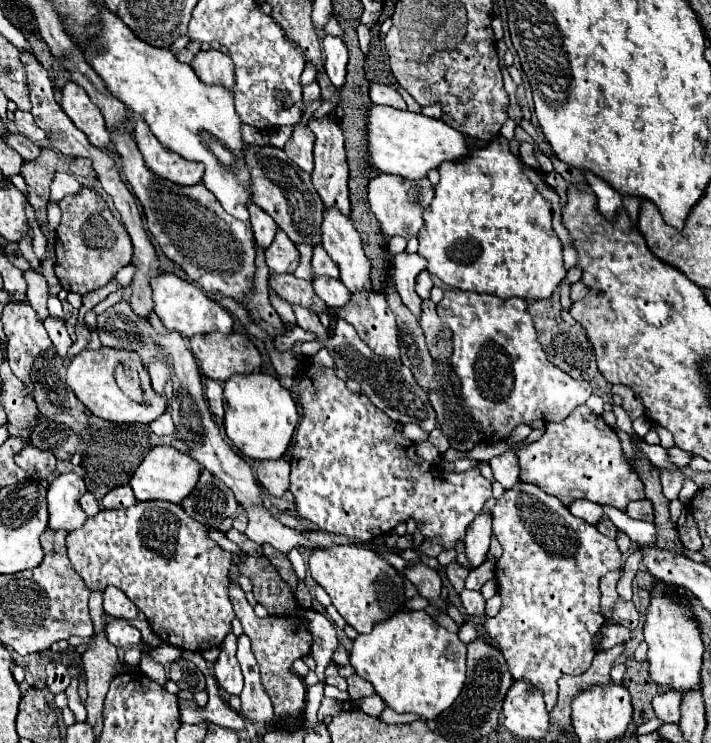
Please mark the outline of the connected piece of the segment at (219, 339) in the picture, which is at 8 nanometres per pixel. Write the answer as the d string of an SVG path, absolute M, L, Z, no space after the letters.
M239 332L193 336L191 352L201 372L217 382L225 382L233 374L251 374L261 368L259 350Z

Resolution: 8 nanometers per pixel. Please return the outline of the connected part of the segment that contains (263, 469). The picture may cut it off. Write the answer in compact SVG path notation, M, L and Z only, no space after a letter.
M283 458L273 462L257 462L255 476L271 496L279 498L285 490L289 490L289 462Z

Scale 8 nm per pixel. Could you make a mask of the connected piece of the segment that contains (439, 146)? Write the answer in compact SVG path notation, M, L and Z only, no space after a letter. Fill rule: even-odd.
M371 106L367 114L367 166L383 174L397 174L407 180L425 178L431 168L445 160L457 160L469 152L465 138L441 120L409 110Z

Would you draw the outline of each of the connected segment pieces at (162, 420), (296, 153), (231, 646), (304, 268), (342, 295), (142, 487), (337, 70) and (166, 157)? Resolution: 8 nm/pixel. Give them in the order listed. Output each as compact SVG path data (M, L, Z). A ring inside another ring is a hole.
M165 412L165 414L163 414L163 416L159 416L157 420L153 420L149 426L151 426L151 430L153 430L157 436L173 434L173 430L175 430L175 424L173 424L173 420L171 420L171 414L169 414L169 412Z
M295 126L283 150L301 170L313 172L313 132L307 126Z
M229 634L227 640L223 640L223 644L219 646L219 650L221 650L221 656L217 658L217 662L213 666L215 678L227 694L239 696L243 690L243 674L241 674L237 658L235 658L237 638L233 634Z
M297 246L297 250L301 252L301 262L299 262L299 266L293 274L297 278L303 278L303 280L313 280L313 272L311 272L311 252L313 252L313 248L311 246Z
M315 278L313 280L313 288L315 294L329 306L329 308L339 308L339 304L345 304L351 296L351 292L347 292L347 288L343 286L341 280L335 278Z
M155 446L147 452L141 466L131 476L129 484L137 496L137 500L167 500L167 502L181 502L197 484L201 474L199 462L193 460L189 454L175 450L173 446Z
M325 36L323 40L323 52L325 52L325 72L335 88L341 88L345 84L347 74L347 48L341 38Z
M143 118L135 120L135 138L137 138L137 146L145 158L147 168L151 168L151 172L155 172L157 176L163 176L175 184L181 186L193 186L201 182L203 176L203 164L199 162L189 162L183 156L171 152L169 148L165 148L163 144L159 144L159 140L153 136L153 132L149 130L149 126L145 124Z

